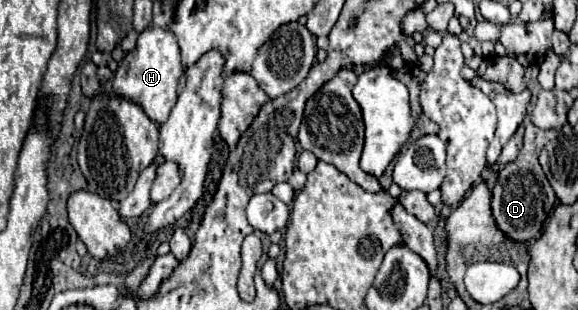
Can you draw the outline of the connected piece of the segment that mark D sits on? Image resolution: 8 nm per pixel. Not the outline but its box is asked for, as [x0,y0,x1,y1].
[492,123,560,241]

